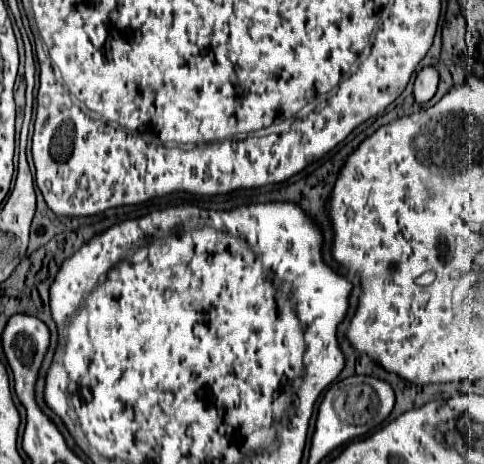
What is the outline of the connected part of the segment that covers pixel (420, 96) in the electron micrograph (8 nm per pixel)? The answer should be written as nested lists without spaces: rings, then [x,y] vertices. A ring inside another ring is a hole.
[[[426,66],[418,72],[416,82],[414,82],[414,98],[416,102],[428,102],[438,88],[438,68],[436,66]]]

